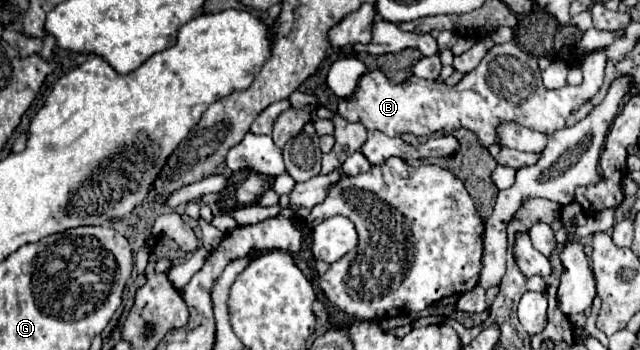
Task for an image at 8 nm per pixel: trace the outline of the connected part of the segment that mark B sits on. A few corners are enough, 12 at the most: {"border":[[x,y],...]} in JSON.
{"border":[[495,44],[457,86],[367,72],[337,114],[387,136],[499,122],[553,134],[603,84],[547,90],[537,60]]}

